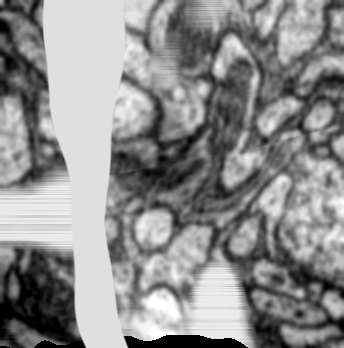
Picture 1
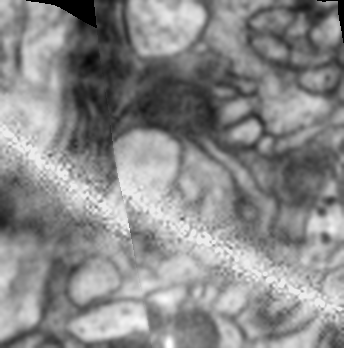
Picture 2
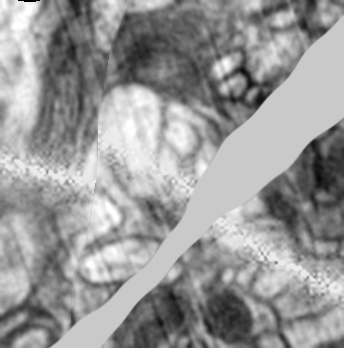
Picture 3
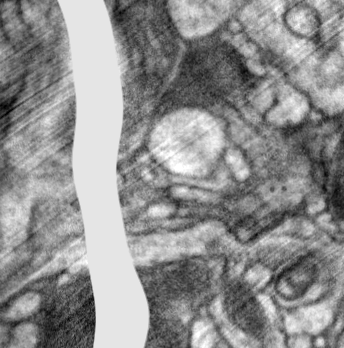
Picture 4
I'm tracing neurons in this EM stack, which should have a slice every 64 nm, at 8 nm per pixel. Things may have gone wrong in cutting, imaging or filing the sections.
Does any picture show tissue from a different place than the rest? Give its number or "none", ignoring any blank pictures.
1

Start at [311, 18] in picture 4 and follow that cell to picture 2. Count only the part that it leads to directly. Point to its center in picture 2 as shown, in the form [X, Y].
[274, 49]

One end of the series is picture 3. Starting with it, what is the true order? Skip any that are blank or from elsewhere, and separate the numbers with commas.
3, 2, 4

